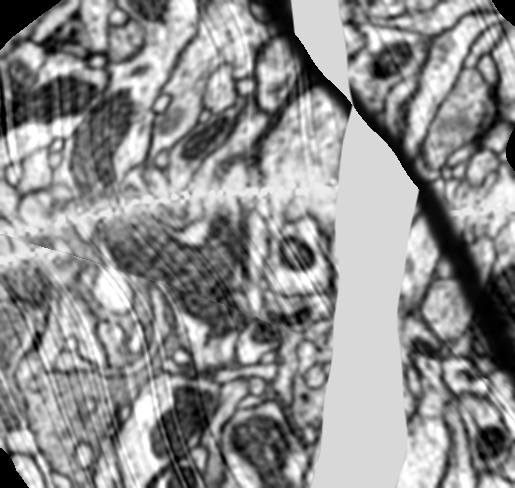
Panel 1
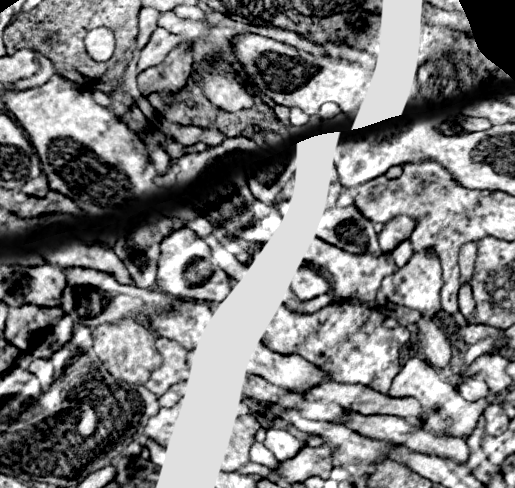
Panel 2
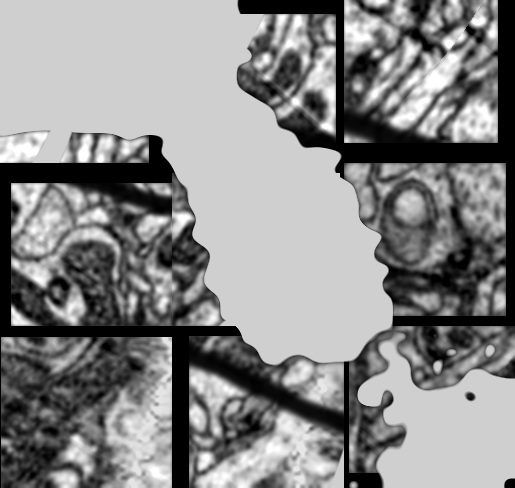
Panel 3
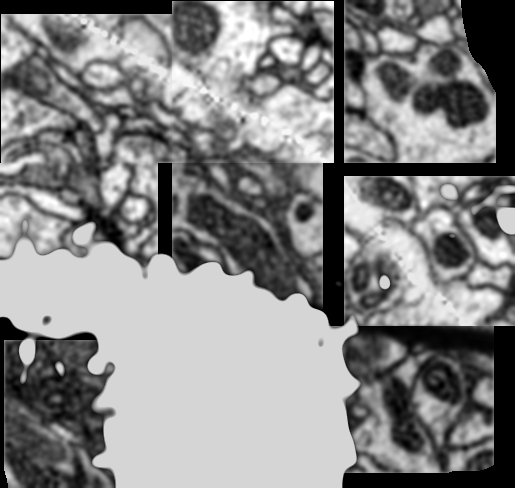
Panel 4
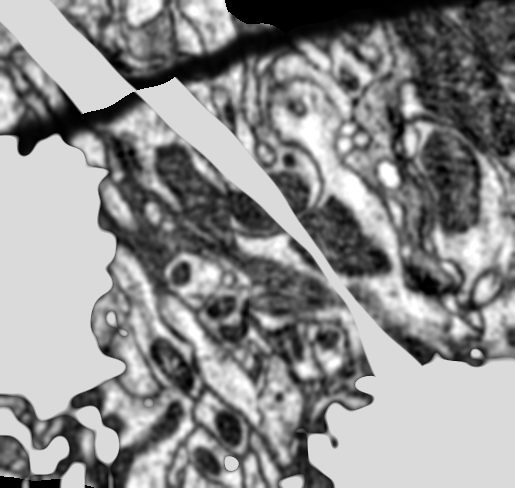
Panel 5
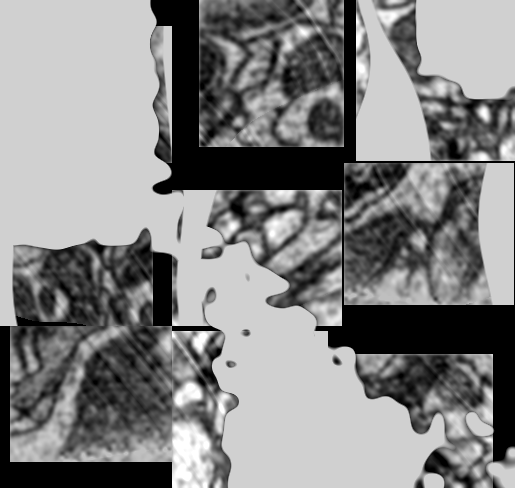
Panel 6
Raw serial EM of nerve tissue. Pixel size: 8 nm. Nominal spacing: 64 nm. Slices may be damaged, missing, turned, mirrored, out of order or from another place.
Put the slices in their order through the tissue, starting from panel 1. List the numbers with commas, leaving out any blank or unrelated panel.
1, 2, 6, 3, 5, 4

